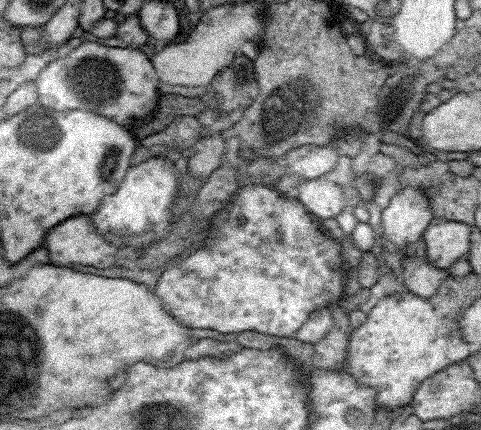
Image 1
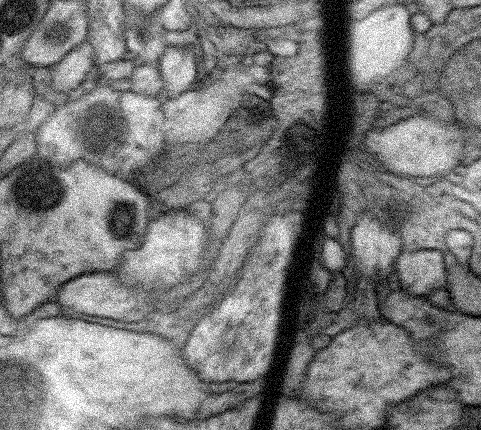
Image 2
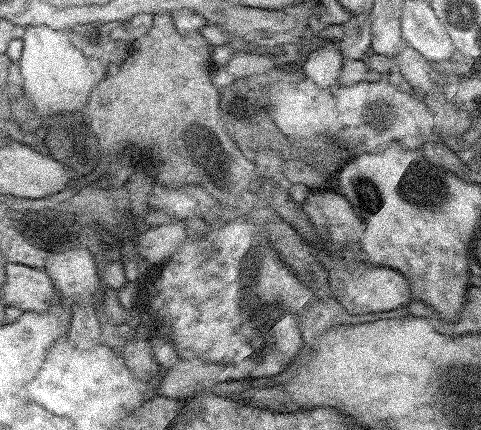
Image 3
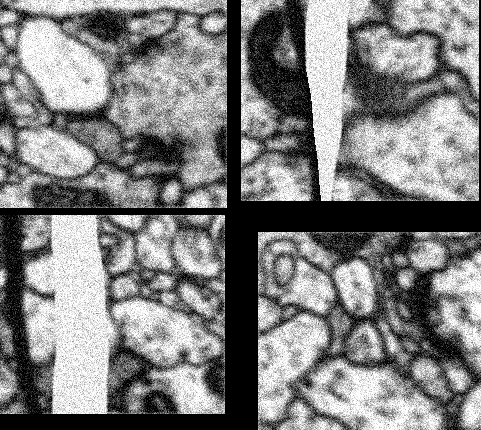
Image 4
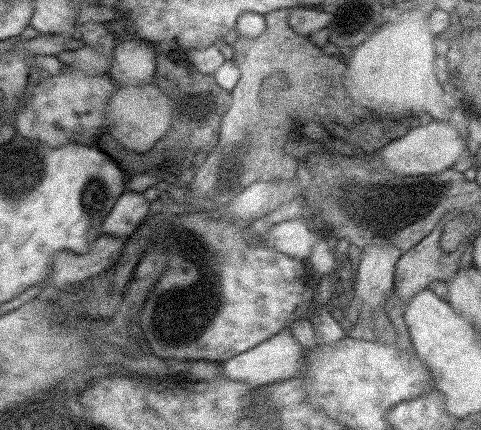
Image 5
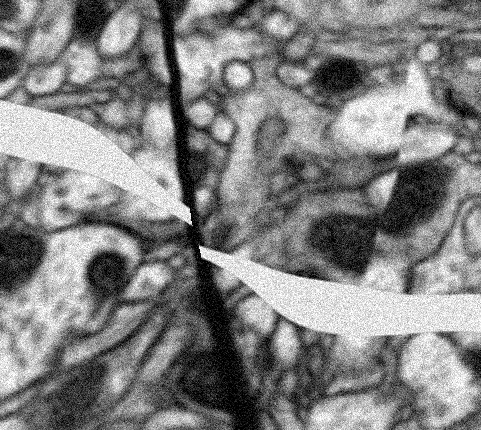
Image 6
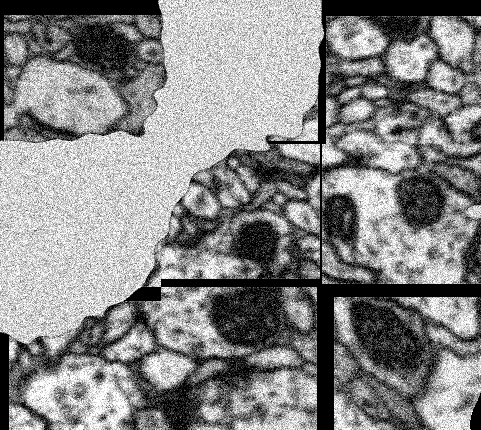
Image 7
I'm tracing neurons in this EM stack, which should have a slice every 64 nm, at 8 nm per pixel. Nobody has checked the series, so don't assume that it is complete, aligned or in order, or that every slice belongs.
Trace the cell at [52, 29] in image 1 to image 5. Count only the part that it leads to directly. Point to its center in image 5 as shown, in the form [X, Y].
[12, 71]

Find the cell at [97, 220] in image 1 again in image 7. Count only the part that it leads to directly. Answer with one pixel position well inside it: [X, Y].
[301, 216]

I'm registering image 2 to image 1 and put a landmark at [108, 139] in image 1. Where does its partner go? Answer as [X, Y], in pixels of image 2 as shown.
[115, 194]

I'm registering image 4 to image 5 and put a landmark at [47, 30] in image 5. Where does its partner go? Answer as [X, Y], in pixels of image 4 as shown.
[161, 268]

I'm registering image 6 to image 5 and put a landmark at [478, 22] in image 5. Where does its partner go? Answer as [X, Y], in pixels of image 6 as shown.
[471, 51]

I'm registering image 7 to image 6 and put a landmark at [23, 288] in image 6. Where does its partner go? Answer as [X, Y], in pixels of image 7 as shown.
[411, 221]

